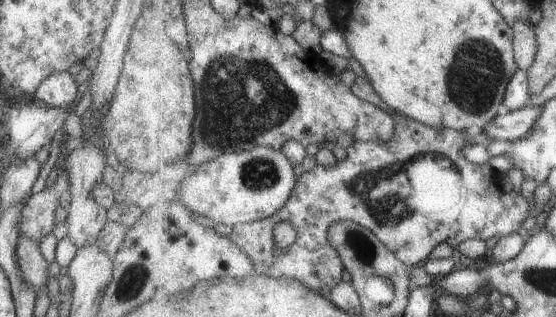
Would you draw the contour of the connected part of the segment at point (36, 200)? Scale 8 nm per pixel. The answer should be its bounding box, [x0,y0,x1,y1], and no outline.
[18,168,68,243]

